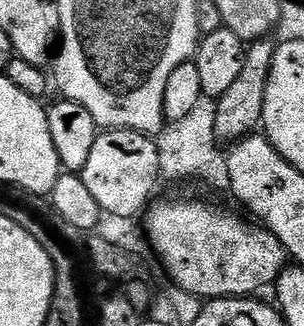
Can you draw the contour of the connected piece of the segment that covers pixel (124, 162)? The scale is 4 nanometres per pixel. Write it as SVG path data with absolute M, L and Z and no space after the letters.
M106 129L96 137L88 165L84 165L80 174L103 213L130 219L133 215L141 216L155 198L154 186L160 182L159 167L158 144L151 136L143 135L141 131Z

